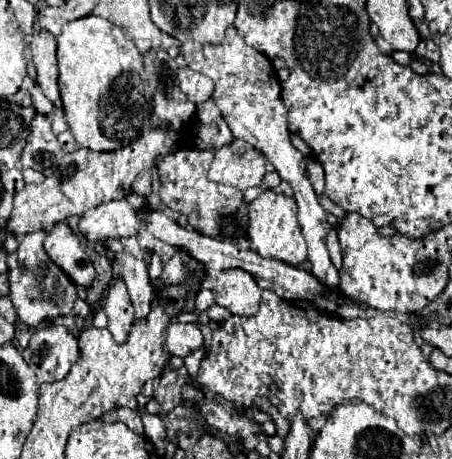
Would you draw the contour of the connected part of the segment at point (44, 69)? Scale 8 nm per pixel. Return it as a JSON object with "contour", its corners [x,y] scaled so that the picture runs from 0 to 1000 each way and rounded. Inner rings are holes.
{"contour":[[[84,65],[71,96],[71,139],[80,148],[80,179],[93,187],[97,209],[124,231],[137,235],[137,218],[128,209],[128,148],[124,148],[124,92],[111,70]]]}

